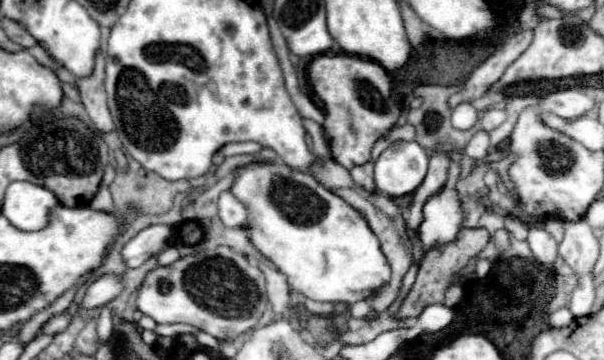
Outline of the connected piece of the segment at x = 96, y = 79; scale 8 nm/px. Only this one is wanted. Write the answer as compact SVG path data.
M97 51L93 73L89 77L77 79L77 89L79 89L81 101L91 117L91 121L95 123L95 127L99 131L107 133L113 129L113 121L111 121L109 107L107 107L103 81L105 81L105 57L101 51Z

